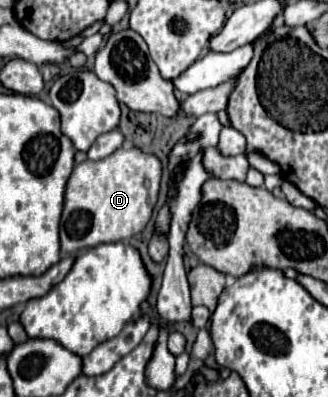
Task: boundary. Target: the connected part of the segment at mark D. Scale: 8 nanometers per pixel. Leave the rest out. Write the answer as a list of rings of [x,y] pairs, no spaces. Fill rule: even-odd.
[[[118,148],[104,160],[84,160],[76,164],[64,192],[64,210],[60,220],[62,254],[78,254],[84,248],[102,242],[128,240],[142,232],[158,200],[160,178],[160,160],[138,148]]]

